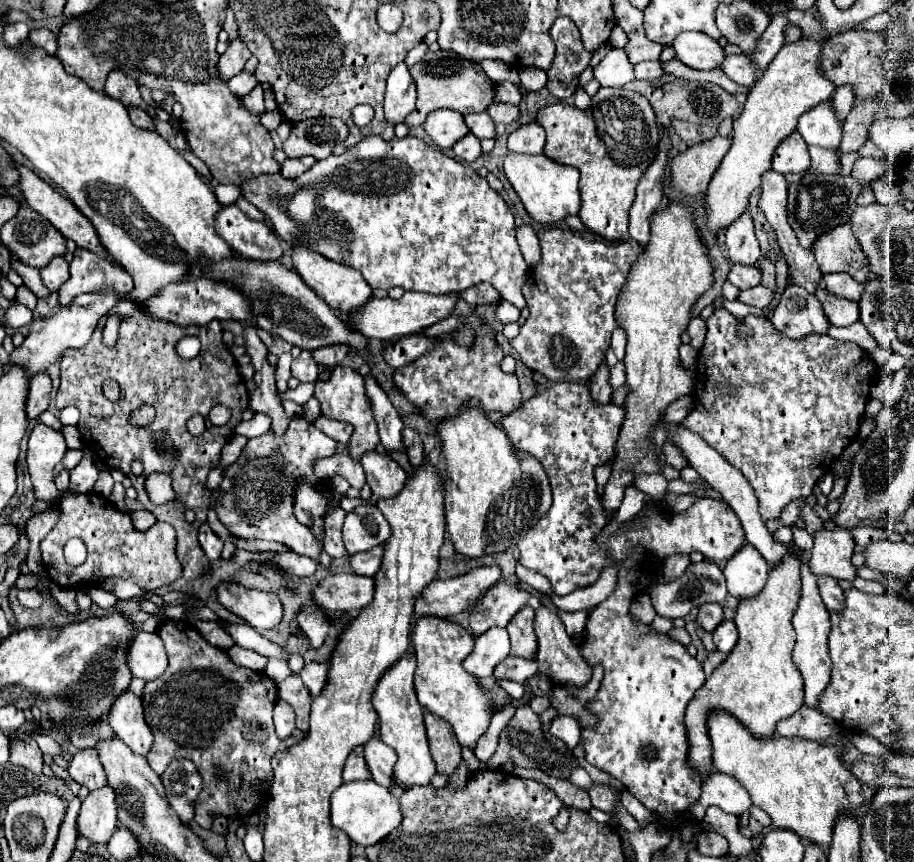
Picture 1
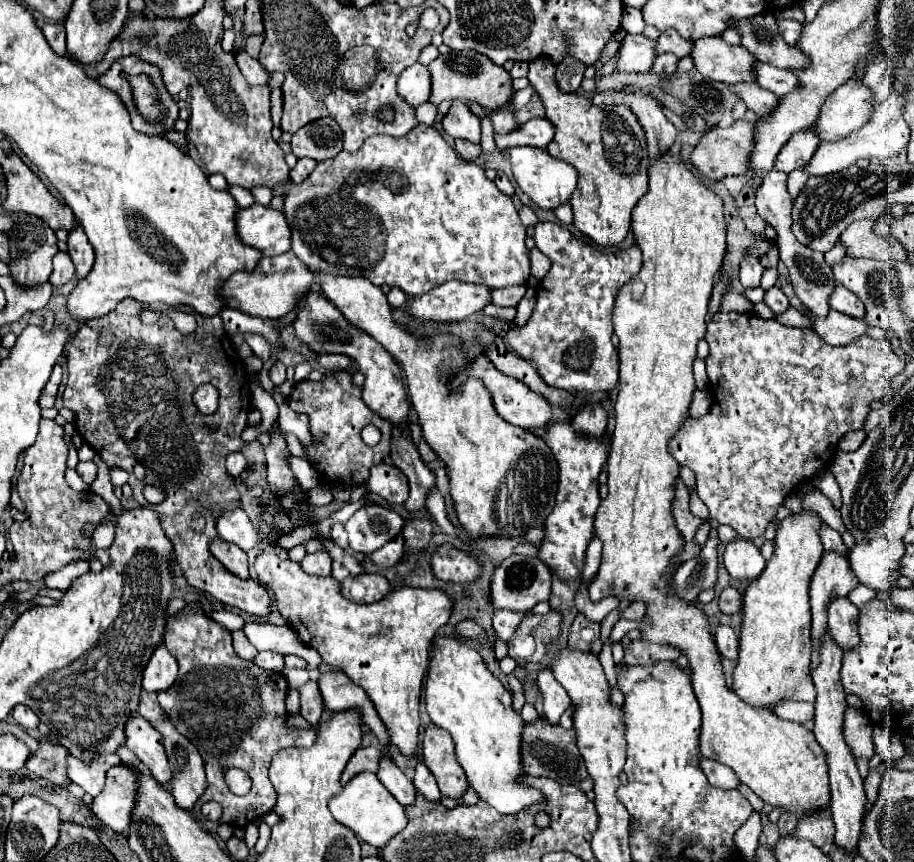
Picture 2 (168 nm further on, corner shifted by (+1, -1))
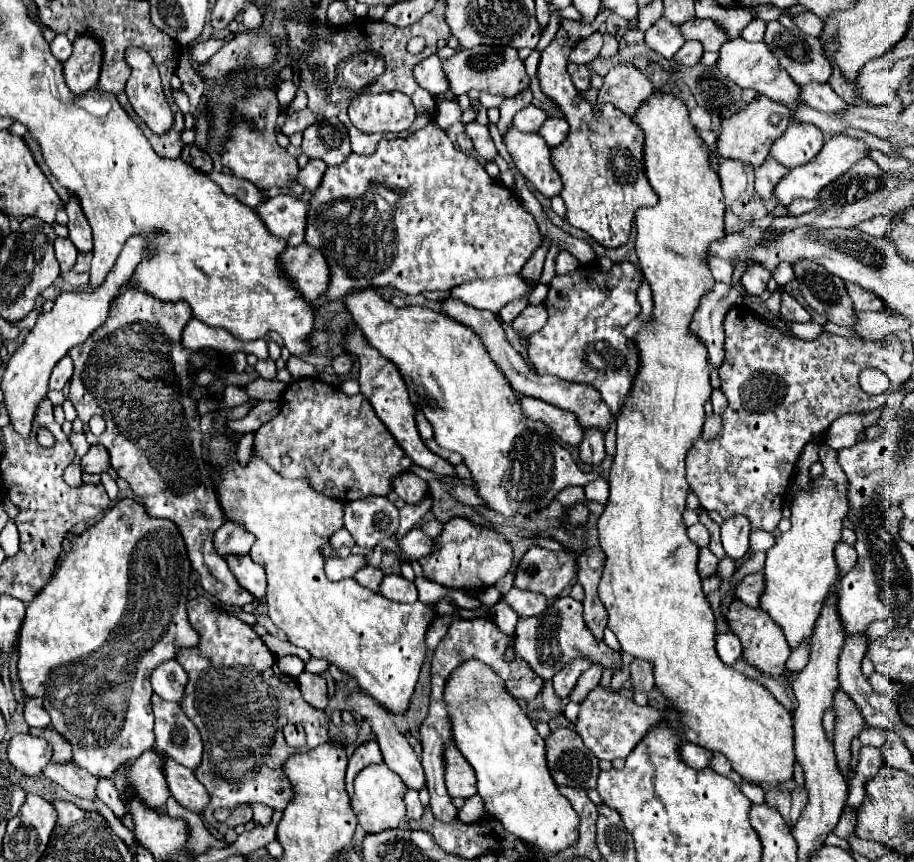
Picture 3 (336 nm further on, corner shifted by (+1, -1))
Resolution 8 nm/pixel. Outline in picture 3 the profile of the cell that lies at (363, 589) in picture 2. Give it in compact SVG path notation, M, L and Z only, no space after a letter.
M387 575L381 585L381 595L399 601L399 603L415 603L417 601L417 589L413 581L407 581L401 575Z

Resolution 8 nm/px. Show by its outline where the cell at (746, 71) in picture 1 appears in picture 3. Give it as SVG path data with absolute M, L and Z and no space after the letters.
M829 83L827 85L803 85L801 89L803 89L803 101L821 113L829 113L829 115L843 113L849 107L839 95L835 95Z

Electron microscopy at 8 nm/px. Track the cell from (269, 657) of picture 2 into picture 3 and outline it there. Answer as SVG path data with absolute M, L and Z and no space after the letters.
M285 655L285 657L279 657L279 669L289 677L299 677L305 669L305 663L295 655Z

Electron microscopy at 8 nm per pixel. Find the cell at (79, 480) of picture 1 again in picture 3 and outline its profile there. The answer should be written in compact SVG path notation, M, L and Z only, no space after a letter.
M91 445L87 455L81 459L81 469L87 473L105 473L109 467L109 453L103 445Z

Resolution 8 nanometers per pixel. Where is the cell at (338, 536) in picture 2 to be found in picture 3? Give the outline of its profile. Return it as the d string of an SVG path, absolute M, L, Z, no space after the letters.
M339 529L337 533L331 535L331 547L333 549L339 549L339 547L355 547L355 539L351 537L351 533L347 533L347 529Z

